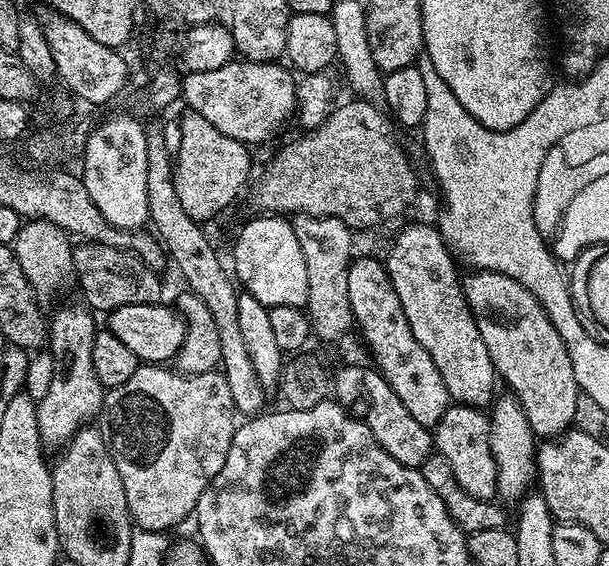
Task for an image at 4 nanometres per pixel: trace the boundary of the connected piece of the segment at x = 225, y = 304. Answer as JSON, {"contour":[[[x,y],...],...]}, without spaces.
{"contour":[[[147,125],[145,131],[148,148],[149,225],[168,253],[169,261],[171,258],[178,265],[183,280],[190,285],[187,286],[189,293],[200,296],[200,300],[208,304],[212,316],[216,319],[216,330],[220,332],[220,356],[222,357],[220,369],[228,380],[228,392],[234,401],[233,409],[239,415],[242,413],[242,416],[257,416],[263,413],[265,406],[262,405],[266,402],[268,390],[260,384],[256,376],[256,368],[252,368],[252,360],[248,357],[248,348],[240,332],[240,323],[236,320],[239,287],[228,270],[226,275],[226,270],[222,267],[222,262],[218,259],[209,236],[202,231],[205,230],[203,223],[194,222],[192,216],[184,212],[184,204],[180,204],[180,196],[176,196],[174,187],[176,166],[172,161],[172,154],[164,146],[161,125]]]}

